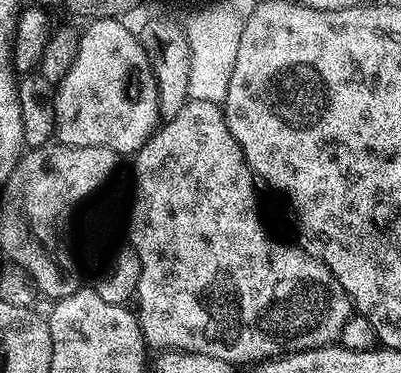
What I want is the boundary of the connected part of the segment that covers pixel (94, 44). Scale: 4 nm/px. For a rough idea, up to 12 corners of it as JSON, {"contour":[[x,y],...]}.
{"contour":[[94,18],[57,85],[57,143],[137,154],[160,127],[137,35]]}

